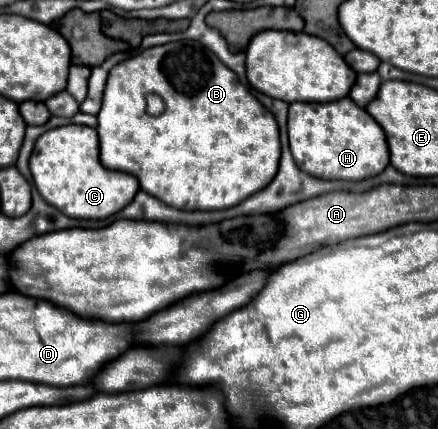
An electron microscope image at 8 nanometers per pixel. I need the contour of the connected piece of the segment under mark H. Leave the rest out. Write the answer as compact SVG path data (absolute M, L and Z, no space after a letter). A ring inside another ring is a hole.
M349 98L327 104L295 102L289 106L287 126L293 160L309 176L359 182L381 174L389 164L383 128L363 108L355 108Z

